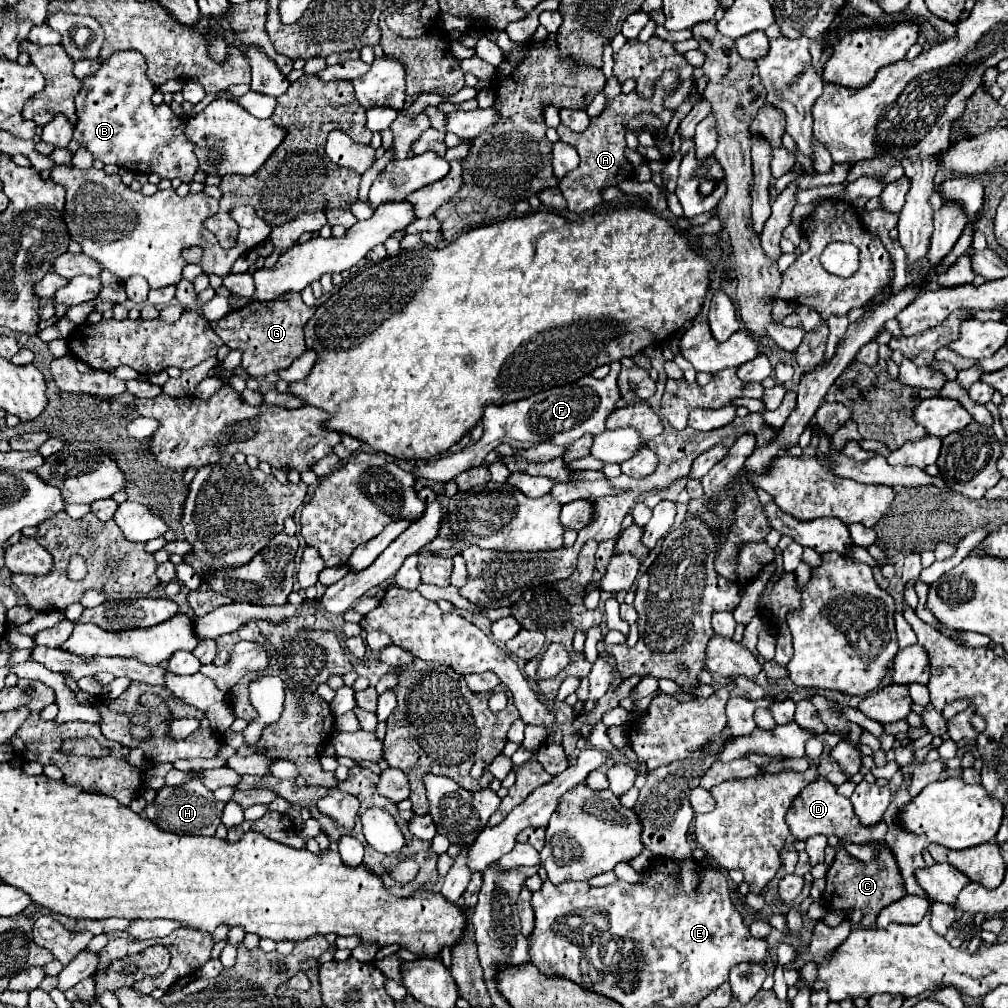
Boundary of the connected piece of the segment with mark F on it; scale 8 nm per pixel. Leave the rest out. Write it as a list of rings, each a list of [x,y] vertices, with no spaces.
[[[619,361],[612,362],[606,378],[596,380],[594,376],[580,378],[578,382],[552,388],[548,392],[506,404],[506,406],[486,406],[482,426],[484,434],[482,438],[464,448],[462,452],[456,452],[452,456],[442,456],[438,460],[426,462],[420,468],[414,468],[414,476],[422,476],[434,482],[450,482],[458,476],[458,472],[466,472],[474,466],[480,466],[482,460],[490,450],[494,450],[498,444],[510,444],[512,448],[532,448],[540,442],[552,442],[558,446],[566,446],[574,440],[578,440],[582,434],[602,434],[606,430],[606,418],[616,410],[616,402],[622,398],[618,390],[617,377],[621,371]]]

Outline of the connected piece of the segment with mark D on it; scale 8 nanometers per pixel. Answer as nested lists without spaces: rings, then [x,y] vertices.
[[[822,776],[814,782],[810,782],[804,792],[800,792],[800,796],[792,802],[788,814],[786,814],[786,824],[792,832],[792,836],[796,840],[808,840],[810,836],[816,834],[824,834],[824,836],[838,836],[844,842],[852,842],[852,844],[878,844],[882,842],[882,838],[886,836],[888,826],[884,822],[878,822],[876,826],[862,826],[852,810],[852,802],[844,796],[840,796],[836,792],[836,788],[824,780]]]

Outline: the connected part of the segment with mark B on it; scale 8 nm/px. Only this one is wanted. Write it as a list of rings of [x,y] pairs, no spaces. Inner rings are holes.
[[[134,50],[112,54],[98,74],[82,82],[82,90],[76,96],[78,124],[74,140],[104,164],[116,164],[136,174],[156,172],[160,178],[190,182],[198,170],[194,144],[182,134],[184,120],[174,116],[170,106],[152,104],[154,92],[156,88],[146,78],[146,62],[140,54],[134,54]]]

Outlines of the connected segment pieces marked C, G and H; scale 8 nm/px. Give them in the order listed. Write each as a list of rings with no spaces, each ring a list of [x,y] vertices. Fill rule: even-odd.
[[[880,848],[878,856],[870,864],[862,864],[852,858],[846,850],[836,852],[836,858],[826,874],[826,888],[822,894],[822,904],[828,910],[860,910],[864,928],[874,928],[880,910],[896,900],[900,900],[906,890],[902,886],[902,876],[898,874],[898,866],[894,866],[894,858],[886,854],[888,848]]]
[[[290,292],[290,294],[284,294],[280,300],[262,304],[262,308],[260,304],[258,308],[256,304],[250,304],[240,310],[232,310],[224,318],[210,322],[210,326],[216,330],[216,334],[222,338],[222,342],[228,348],[244,352],[240,368],[248,376],[262,378],[270,372],[288,368],[296,358],[300,358],[306,352],[302,330],[312,314],[314,310],[302,302],[300,292]]]
[[[190,780],[180,786],[164,786],[156,794],[154,804],[146,808],[146,816],[166,832],[214,836],[214,830],[220,824],[222,808],[224,808],[224,802],[218,802],[206,786],[202,786],[198,780]]]

